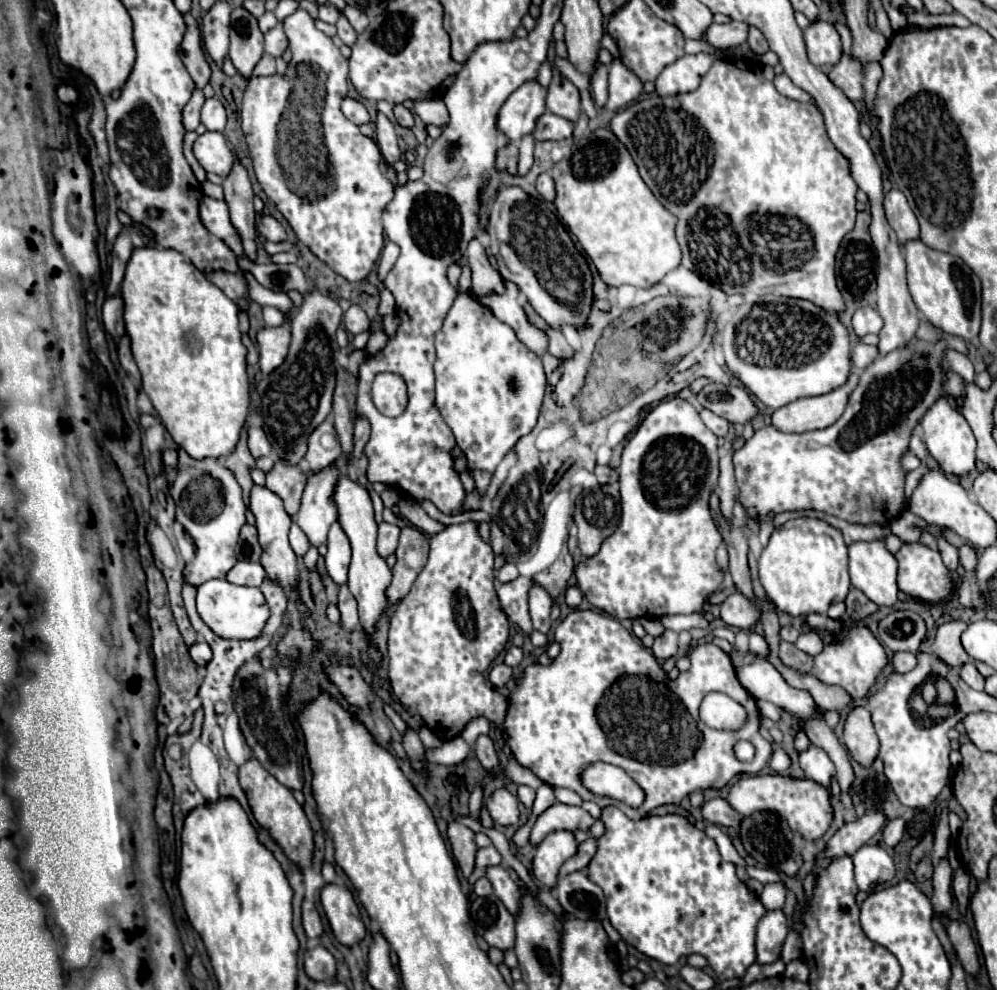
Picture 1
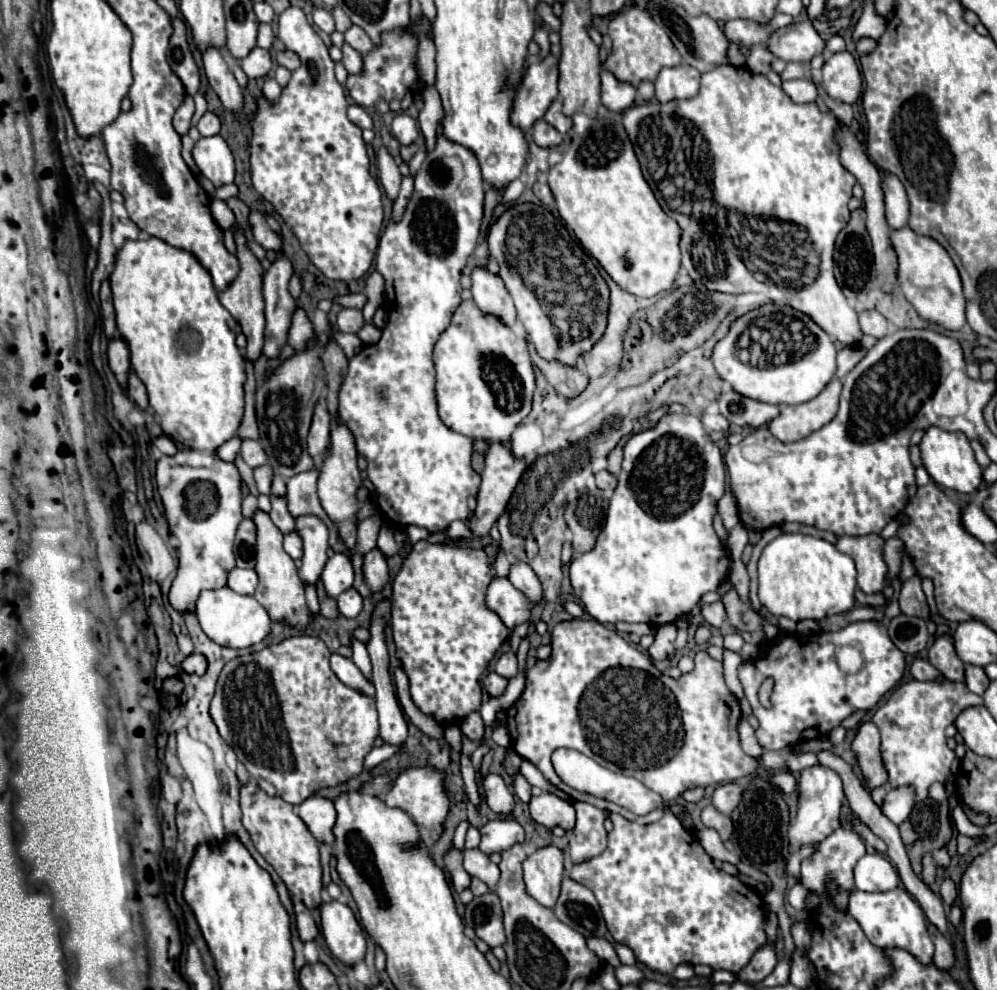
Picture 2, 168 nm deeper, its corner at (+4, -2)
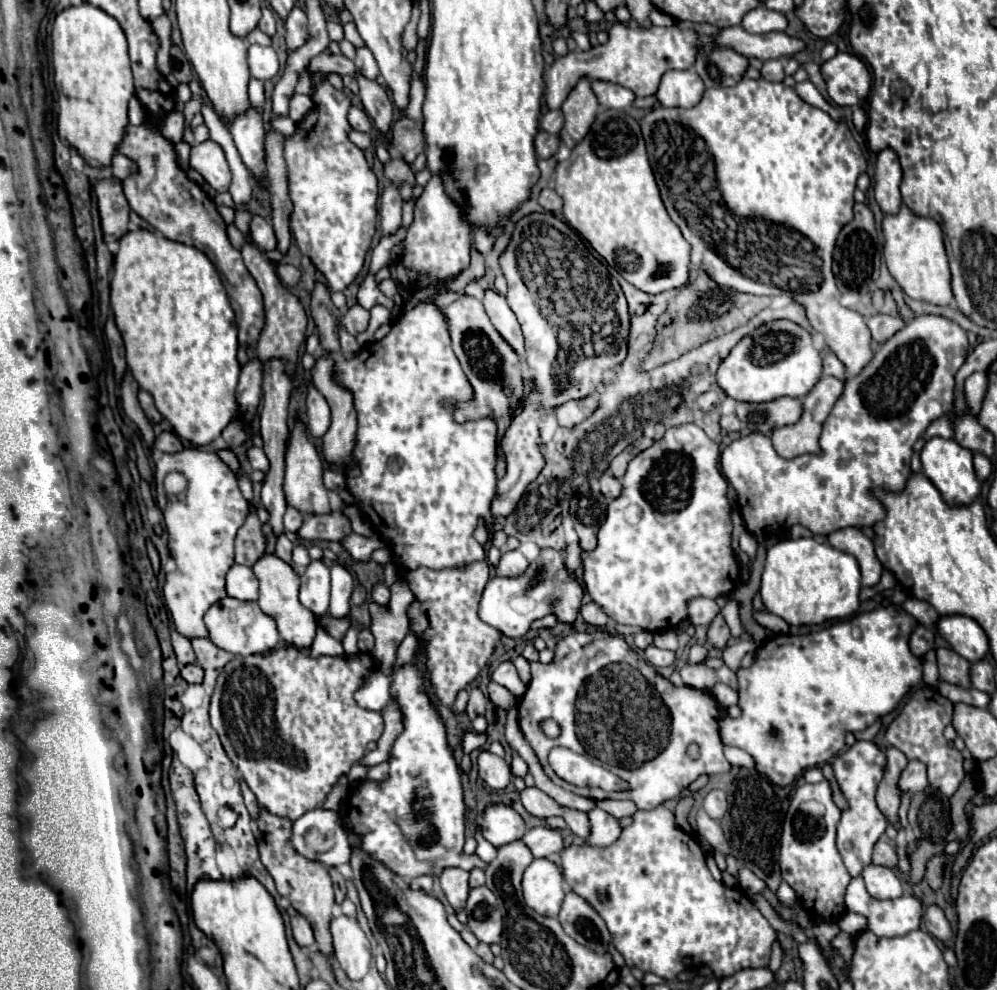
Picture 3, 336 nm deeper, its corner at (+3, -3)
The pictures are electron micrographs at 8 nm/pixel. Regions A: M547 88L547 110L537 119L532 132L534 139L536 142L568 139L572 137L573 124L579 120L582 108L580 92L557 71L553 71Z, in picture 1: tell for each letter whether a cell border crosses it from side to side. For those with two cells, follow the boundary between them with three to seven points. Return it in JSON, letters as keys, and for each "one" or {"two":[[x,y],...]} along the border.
{"A":{"two":[[547,109],[560,116],[573,123]]}}

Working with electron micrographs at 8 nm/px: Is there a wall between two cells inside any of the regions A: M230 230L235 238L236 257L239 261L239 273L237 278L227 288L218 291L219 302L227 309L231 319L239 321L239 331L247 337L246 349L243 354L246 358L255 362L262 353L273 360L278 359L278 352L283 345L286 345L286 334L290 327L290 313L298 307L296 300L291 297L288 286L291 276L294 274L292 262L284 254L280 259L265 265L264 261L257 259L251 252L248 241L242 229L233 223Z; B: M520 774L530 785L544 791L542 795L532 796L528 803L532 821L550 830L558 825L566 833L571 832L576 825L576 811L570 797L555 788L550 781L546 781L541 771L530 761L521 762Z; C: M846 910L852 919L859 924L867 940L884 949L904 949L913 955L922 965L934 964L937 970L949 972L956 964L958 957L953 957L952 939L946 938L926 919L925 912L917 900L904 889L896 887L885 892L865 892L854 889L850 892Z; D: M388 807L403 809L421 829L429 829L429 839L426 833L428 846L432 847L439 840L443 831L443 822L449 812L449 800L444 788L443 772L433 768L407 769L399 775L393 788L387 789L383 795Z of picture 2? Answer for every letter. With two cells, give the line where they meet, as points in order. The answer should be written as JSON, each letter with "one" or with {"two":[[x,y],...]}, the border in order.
{"A":{"two":[[266,267],[262,277],[263,315],[265,321],[262,352]]},"B":{"two":[[543,792],[550,792],[564,800],[570,801]]},"C":{"two":[[929,923],[927,931],[933,943],[934,963]]},"D":"one"}

